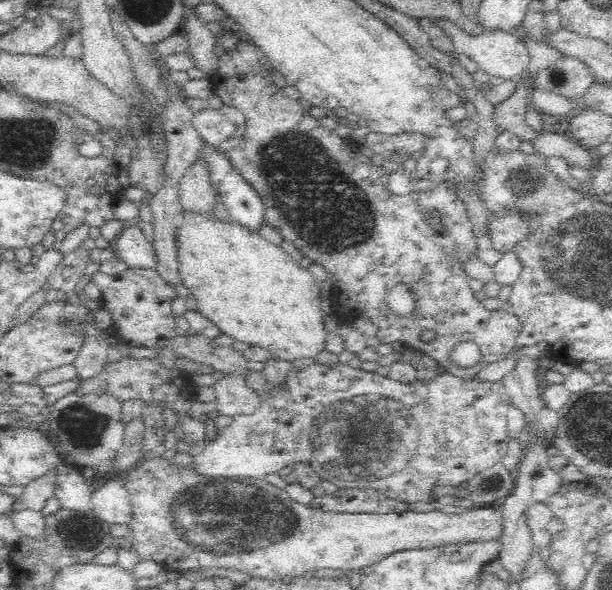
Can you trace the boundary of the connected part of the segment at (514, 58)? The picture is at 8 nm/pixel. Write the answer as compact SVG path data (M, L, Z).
M455 28L450 36L458 52L470 57L477 63L477 67L482 68L490 77L502 78L505 81L514 80L529 69L529 53L518 31L481 31L480 35L472 37L464 30Z

